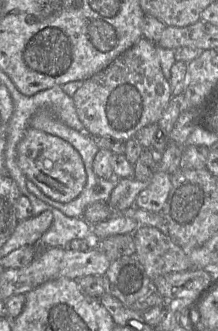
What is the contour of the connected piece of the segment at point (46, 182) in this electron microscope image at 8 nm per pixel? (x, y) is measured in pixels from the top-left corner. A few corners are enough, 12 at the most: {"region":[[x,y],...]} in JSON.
{"region":[[29,127],[17,164],[46,196],[68,203],[87,174],[78,151]]}

